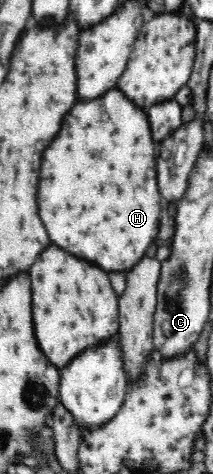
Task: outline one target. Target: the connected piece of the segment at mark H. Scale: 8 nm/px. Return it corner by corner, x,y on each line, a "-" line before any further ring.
112,88
100,98
82,102
78,100
64,116
58,136
52,140
40,164
38,208
40,218
50,234
50,240
90,260
104,270
130,272
144,258
148,247
158,243
158,222
162,197
156,186
155,142
152,138
148,115
144,109
132,104
120,90

